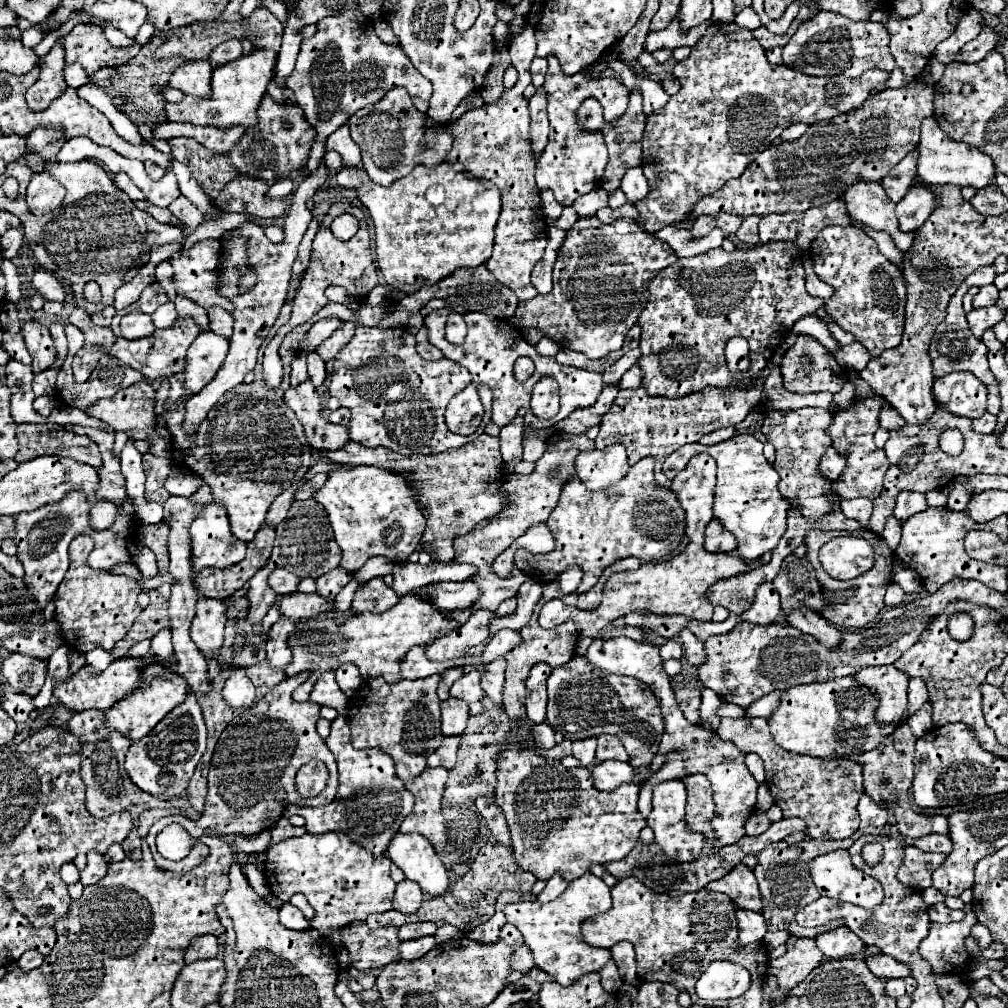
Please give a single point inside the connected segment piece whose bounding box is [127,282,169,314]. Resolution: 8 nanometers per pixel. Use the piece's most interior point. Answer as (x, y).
(153, 296)

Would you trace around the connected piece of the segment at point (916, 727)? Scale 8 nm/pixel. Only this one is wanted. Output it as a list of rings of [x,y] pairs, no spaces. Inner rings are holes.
[[[925,702],[925,706],[917,714],[913,714],[907,724],[911,726],[911,732],[913,732],[915,738],[921,738],[923,734],[927,734],[933,728],[931,712],[929,712],[929,702]]]

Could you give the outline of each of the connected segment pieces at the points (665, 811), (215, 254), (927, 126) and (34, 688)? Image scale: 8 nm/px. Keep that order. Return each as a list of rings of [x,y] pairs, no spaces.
[[[669,780],[653,786],[653,810],[647,816],[647,824],[655,832],[655,842],[665,850],[669,858],[675,858],[677,862],[693,862],[697,854],[705,846],[703,834],[689,832],[685,826],[685,800],[687,800],[687,790],[681,780]]]
[[[213,238],[199,240],[189,250],[175,252],[169,258],[169,262],[175,268],[173,280],[175,280],[175,286],[177,286],[177,294],[181,294],[181,296],[185,296],[185,298],[189,298],[193,302],[197,302],[205,310],[209,310],[211,306],[221,306],[227,312],[233,310],[231,302],[217,292],[217,284],[215,284],[215,270],[217,270],[217,262],[219,262],[219,240],[213,240]]]
[[[923,122],[921,124],[921,138],[917,144],[917,176],[931,184],[931,186],[943,186],[943,184],[955,184],[955,186],[975,186],[985,188],[995,178],[995,164],[987,154],[981,154],[981,150],[973,150],[973,146],[965,146],[961,142],[951,142],[951,138],[939,128],[937,122]]]
[[[9,654],[1,666],[1,674],[13,688],[21,688],[21,694],[37,696],[43,688],[47,662],[21,654]]]

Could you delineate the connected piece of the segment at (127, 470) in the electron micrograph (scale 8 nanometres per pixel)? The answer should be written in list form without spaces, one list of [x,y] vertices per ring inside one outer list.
[[[129,440],[121,452],[121,470],[127,480],[127,494],[131,502],[145,502],[145,474],[141,466],[141,454],[135,448],[133,440]]]

